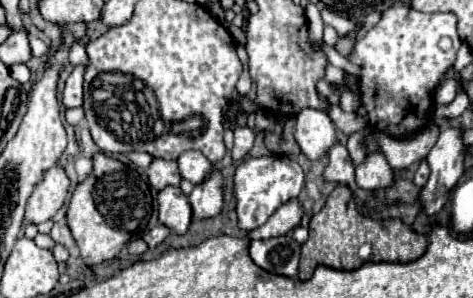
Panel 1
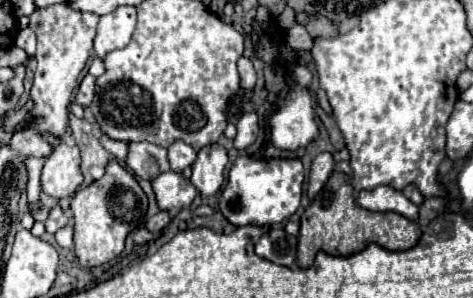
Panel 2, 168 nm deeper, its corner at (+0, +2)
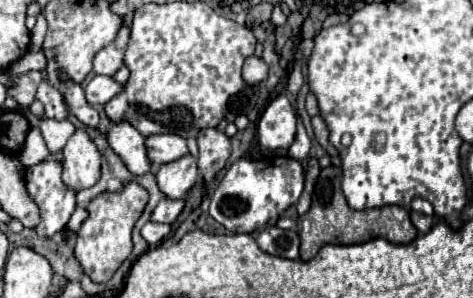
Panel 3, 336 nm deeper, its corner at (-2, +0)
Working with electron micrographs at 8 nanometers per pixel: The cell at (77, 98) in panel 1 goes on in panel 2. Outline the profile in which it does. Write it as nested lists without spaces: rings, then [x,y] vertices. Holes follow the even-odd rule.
[[[86,75],[78,87],[78,95],[76,95],[76,103],[80,103],[82,107],[90,105],[90,101],[94,99],[94,85],[96,85],[96,77]]]

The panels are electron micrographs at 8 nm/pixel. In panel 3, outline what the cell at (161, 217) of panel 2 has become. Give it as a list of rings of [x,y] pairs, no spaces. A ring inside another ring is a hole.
[[[164,197],[158,203],[158,207],[154,209],[150,221],[154,221],[154,223],[174,223],[174,219],[180,215],[182,207],[184,207],[184,201],[180,201],[180,199],[172,201],[172,199],[166,199]]]

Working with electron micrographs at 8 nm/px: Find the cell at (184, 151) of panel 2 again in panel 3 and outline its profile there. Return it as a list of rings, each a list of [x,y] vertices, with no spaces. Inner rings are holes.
[[[154,135],[152,139],[146,139],[146,149],[154,167],[178,161],[188,155],[186,141],[180,135]]]

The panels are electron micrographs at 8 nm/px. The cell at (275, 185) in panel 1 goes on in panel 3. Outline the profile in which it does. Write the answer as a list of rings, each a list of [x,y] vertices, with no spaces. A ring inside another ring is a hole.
[[[284,157],[280,161],[238,159],[224,173],[210,201],[210,215],[234,233],[254,233],[278,221],[280,215],[298,201],[304,187],[304,169],[300,161]]]

